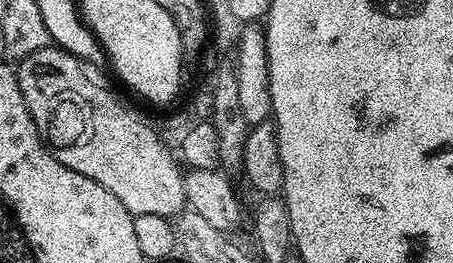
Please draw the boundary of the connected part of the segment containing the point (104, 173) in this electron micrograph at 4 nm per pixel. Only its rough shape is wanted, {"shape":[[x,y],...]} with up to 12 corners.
{"shape":[[59,47],[16,78],[60,162],[128,213],[178,218],[185,170]]}

